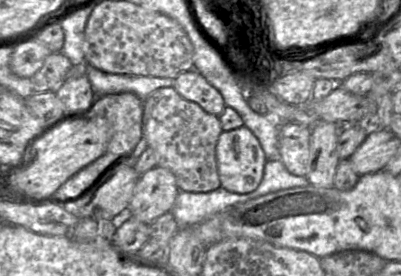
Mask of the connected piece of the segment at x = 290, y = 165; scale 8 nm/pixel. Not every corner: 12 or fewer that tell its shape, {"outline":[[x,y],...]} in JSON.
{"outline":[[284,122],[281,161],[297,176],[308,173],[311,126]]}

